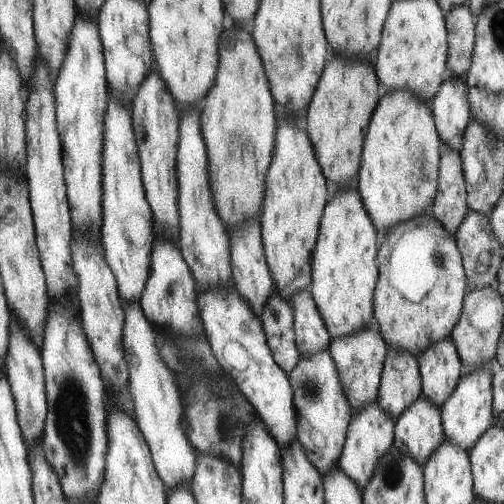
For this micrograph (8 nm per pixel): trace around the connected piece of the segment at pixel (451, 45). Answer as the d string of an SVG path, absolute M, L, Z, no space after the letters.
M455 6L444 15L446 29L446 70L463 77L470 66L474 46L474 22L468 7Z

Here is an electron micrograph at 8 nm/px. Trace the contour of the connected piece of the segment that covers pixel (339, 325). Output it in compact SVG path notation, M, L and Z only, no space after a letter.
M354 185L331 189L311 254L308 289L330 338L349 335L373 323L372 297L379 276L376 248L377 231Z

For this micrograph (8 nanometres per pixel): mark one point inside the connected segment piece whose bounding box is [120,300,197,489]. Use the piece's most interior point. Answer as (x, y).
(157, 410)

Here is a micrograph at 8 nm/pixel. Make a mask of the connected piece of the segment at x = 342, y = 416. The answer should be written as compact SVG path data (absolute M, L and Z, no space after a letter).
M327 347L307 358L300 356L286 378L292 391L292 406L296 410L294 436L303 446L308 460L322 476L337 466L353 410L349 407L335 362Z

